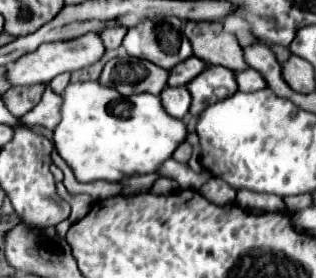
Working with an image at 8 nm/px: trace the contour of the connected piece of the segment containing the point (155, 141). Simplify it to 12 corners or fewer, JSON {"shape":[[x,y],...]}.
{"shape":[[65,88],[55,146],[79,182],[157,172],[187,138],[159,96]]}

